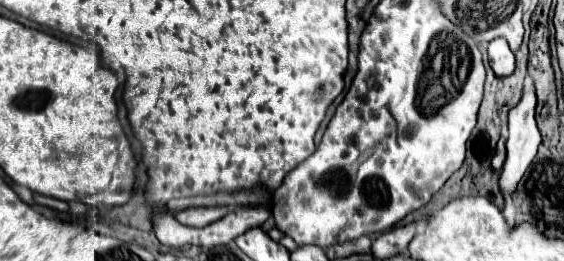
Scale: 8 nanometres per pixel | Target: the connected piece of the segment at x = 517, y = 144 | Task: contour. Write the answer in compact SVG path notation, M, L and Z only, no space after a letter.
M524 90L522 100L510 110L508 120L508 140L506 140L506 162L500 172L500 192L504 200L512 198L518 182L522 180L526 168L534 160L540 146L540 132L534 120L536 96L532 90Z

